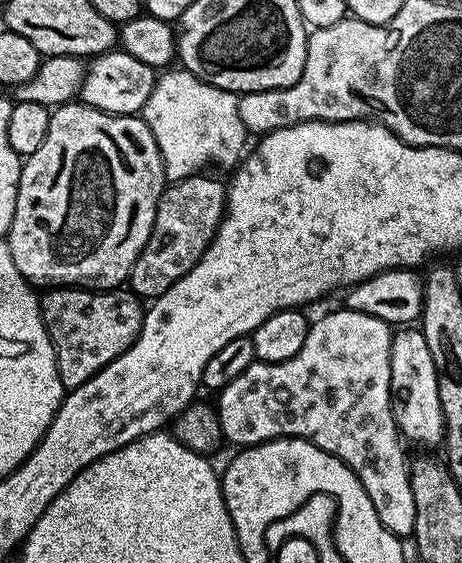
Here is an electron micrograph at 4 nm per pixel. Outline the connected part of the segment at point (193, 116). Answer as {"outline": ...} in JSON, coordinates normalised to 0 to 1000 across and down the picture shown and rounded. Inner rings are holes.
{"outline":[[[357,124],[338,137],[333,158],[310,194],[314,222],[335,238],[335,252],[344,259],[344,274],[353,281],[359,321],[400,320],[407,313],[424,313],[450,291],[472,291],[489,302],[502,300],[524,282],[532,268],[530,247],[535,236],[517,210],[517,171],[511,163],[474,160],[448,146],[416,135],[398,124]]]}

